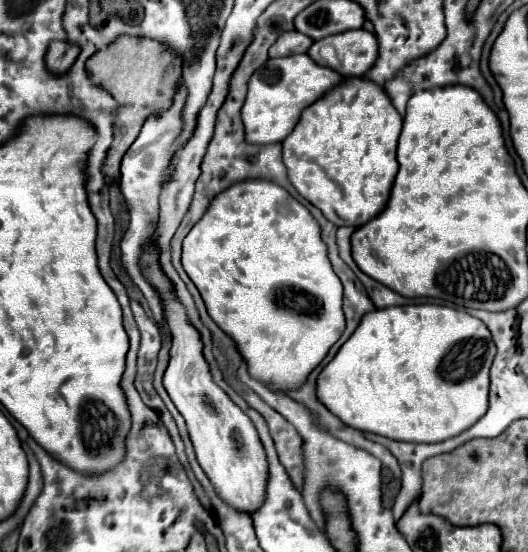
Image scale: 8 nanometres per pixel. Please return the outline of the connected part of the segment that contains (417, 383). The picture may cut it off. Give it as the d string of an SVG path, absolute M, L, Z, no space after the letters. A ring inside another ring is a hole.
M435 304L393 306L361 318L353 336L317 376L317 400L341 422L403 442L441 442L471 428L489 406L489 368L495 344L487 326L467 312Z

